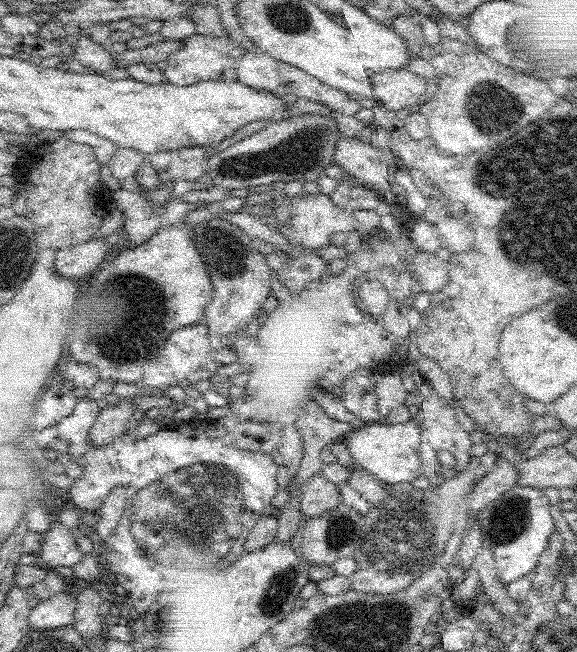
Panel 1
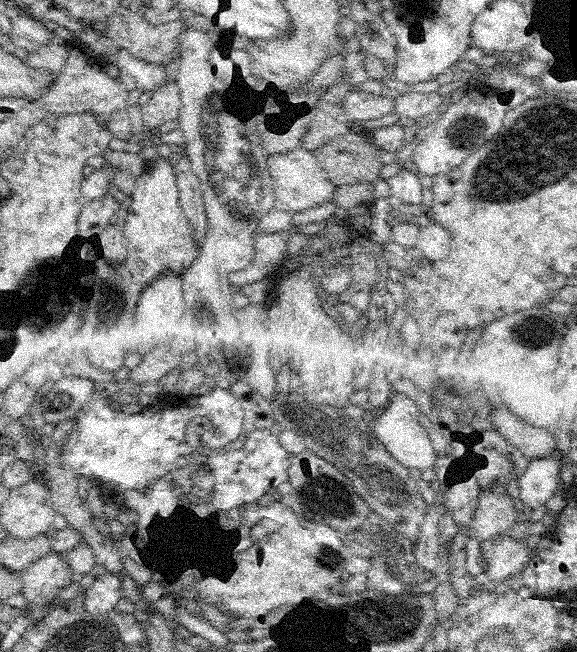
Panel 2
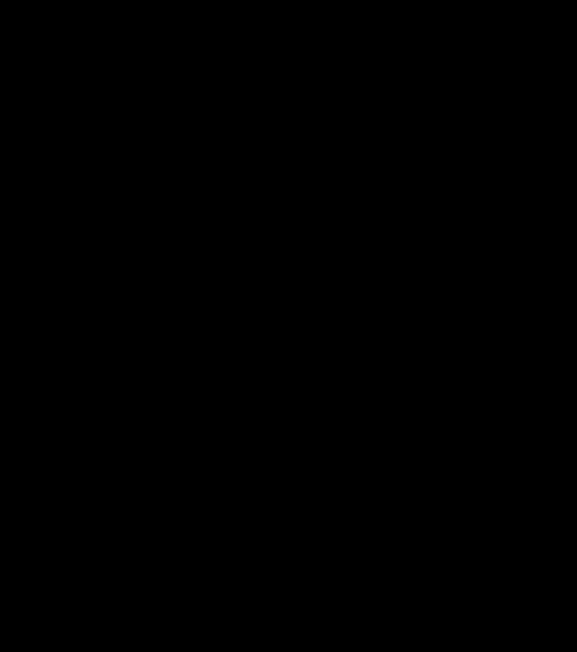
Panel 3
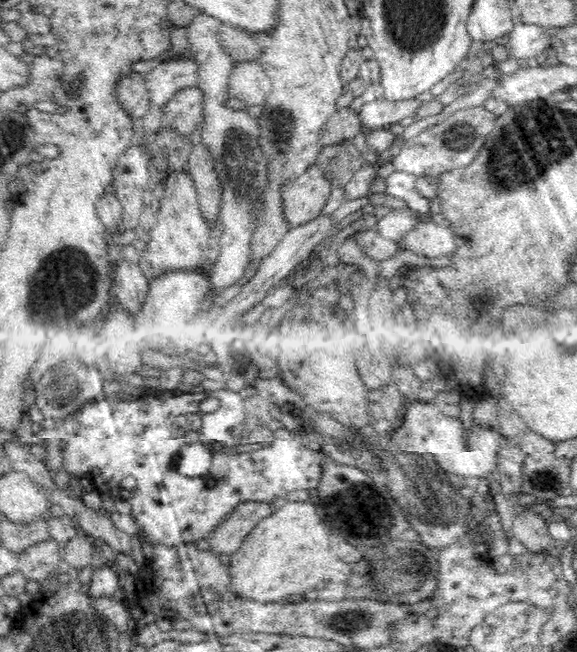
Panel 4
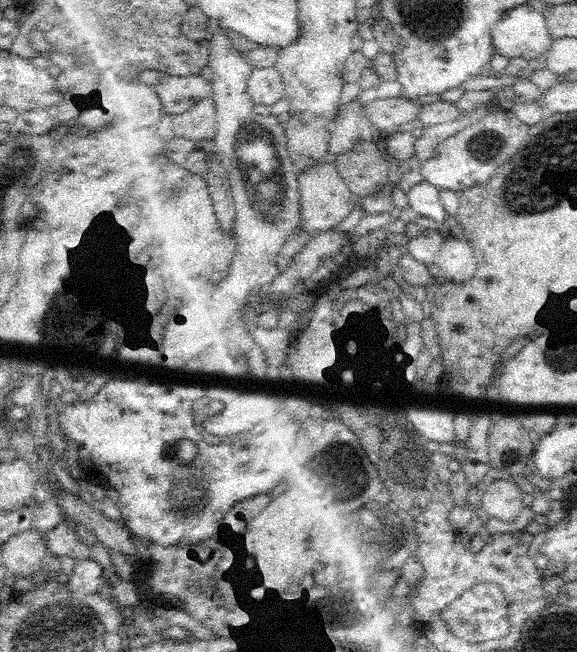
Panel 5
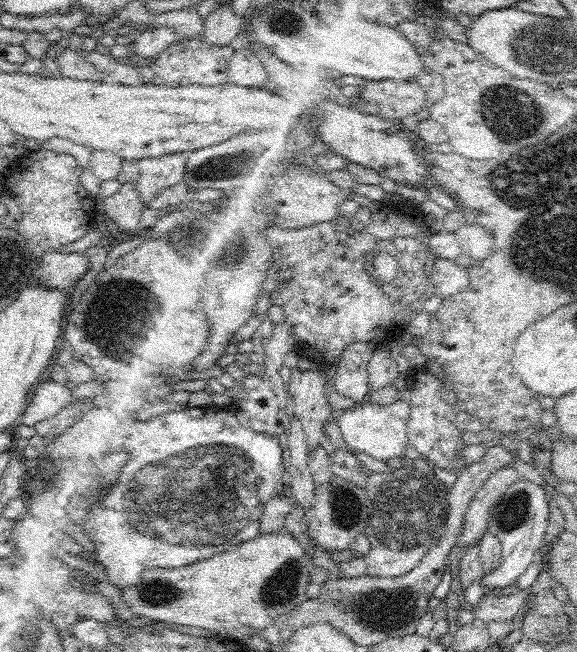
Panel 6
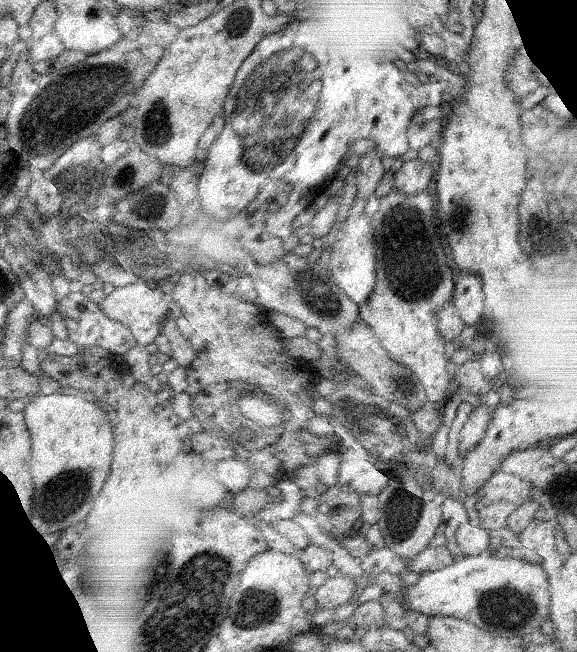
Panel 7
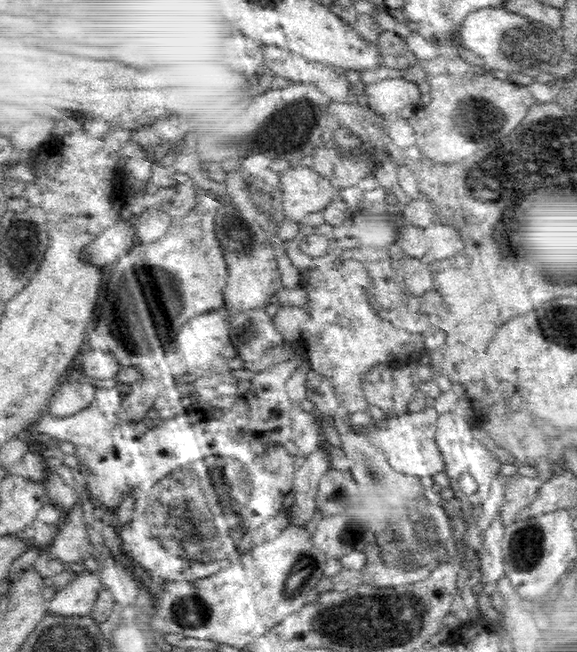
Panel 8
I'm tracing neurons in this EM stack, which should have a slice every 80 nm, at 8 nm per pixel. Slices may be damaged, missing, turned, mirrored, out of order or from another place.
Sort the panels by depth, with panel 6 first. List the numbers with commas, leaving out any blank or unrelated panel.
6, 1, 8, 7, 2, 5, 4

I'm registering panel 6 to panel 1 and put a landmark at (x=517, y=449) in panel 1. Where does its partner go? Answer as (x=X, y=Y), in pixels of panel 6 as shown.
(x=523, y=445)

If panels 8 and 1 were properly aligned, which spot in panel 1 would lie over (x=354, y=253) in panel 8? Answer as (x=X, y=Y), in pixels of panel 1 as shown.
(x=373, y=275)

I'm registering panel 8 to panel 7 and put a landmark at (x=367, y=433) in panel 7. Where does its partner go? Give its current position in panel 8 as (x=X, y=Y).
(x=272, y=192)

